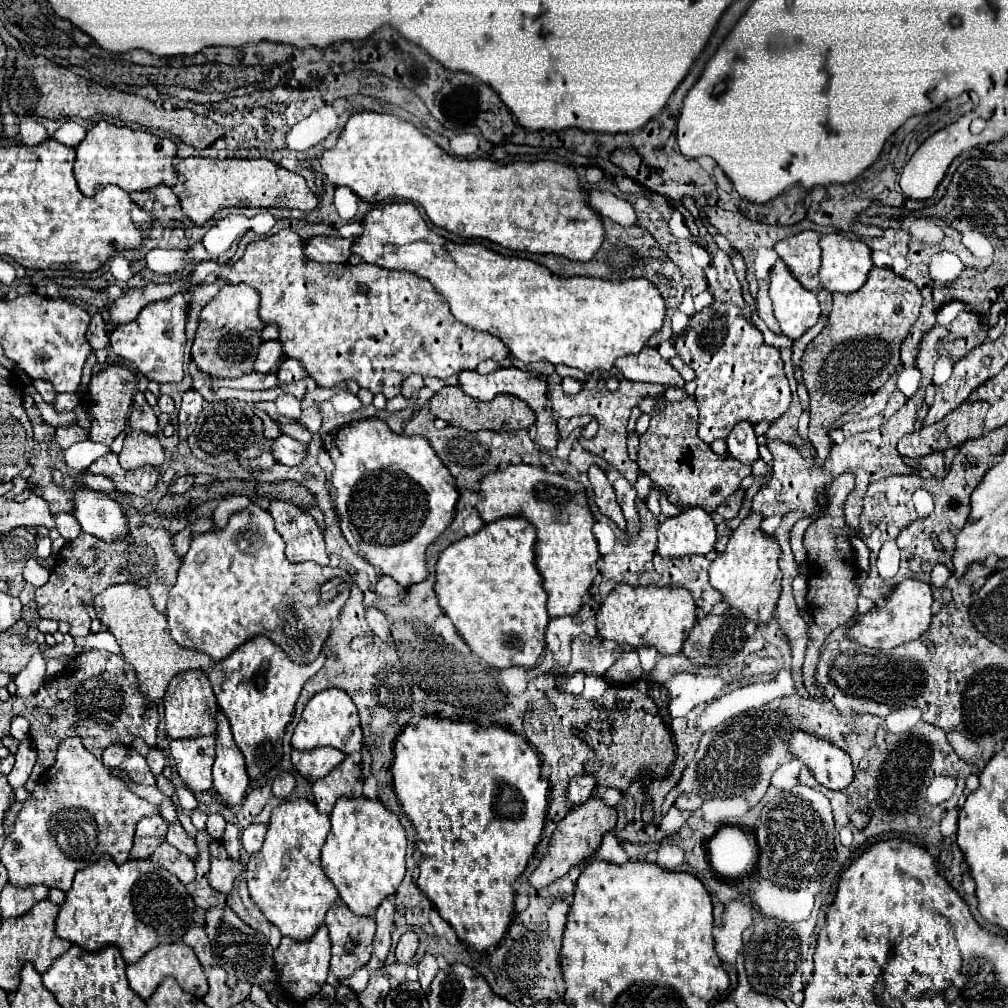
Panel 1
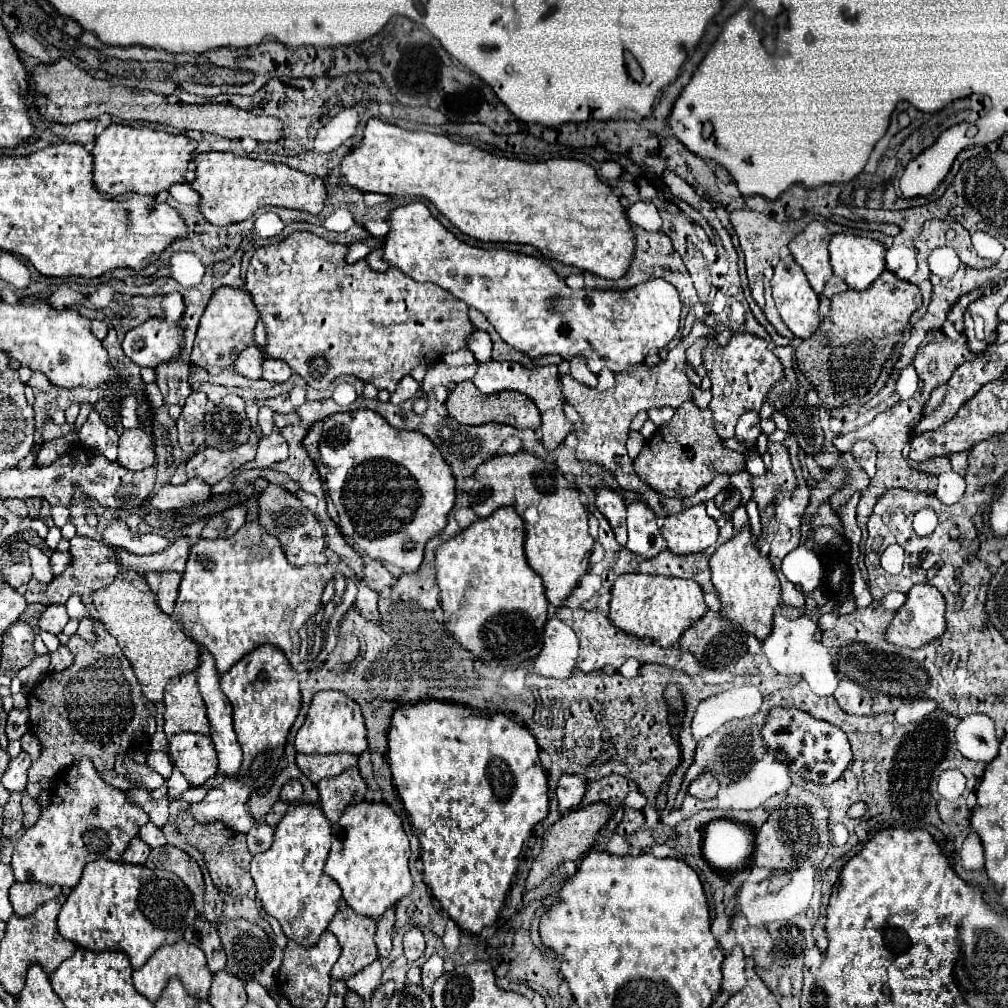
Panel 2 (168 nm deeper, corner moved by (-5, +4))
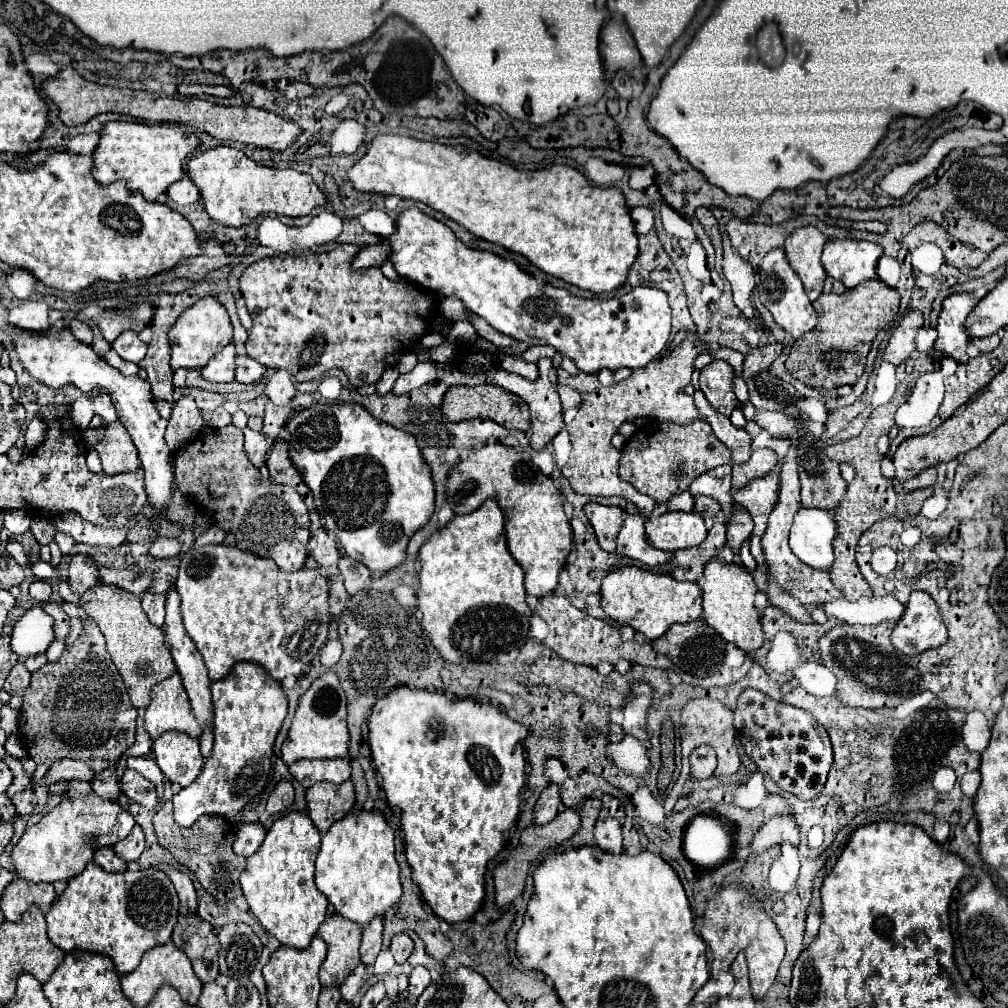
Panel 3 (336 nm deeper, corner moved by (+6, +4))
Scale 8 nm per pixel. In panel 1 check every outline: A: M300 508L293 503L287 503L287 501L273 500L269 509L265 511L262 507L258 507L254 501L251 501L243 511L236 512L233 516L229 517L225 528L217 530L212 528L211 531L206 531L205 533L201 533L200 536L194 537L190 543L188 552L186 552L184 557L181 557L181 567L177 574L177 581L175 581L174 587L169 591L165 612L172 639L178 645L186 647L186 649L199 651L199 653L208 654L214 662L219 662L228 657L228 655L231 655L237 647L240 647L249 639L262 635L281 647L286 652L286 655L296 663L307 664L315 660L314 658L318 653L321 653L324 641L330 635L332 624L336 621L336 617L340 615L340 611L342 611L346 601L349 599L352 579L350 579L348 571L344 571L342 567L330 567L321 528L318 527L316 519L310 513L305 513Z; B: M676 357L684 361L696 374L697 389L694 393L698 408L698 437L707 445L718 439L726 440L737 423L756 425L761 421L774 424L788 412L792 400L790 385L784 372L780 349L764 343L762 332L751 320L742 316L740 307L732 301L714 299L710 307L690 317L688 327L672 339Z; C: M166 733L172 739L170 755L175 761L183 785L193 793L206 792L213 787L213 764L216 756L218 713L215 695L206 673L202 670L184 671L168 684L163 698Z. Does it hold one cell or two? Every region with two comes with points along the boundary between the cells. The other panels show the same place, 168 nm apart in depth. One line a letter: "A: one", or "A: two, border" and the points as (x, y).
A: two, border (267, 509), (275, 529), (283, 538), (284, 553), (290, 561), (328, 565)
B: one
C: two, border (214, 735), (208, 734), (172, 740)

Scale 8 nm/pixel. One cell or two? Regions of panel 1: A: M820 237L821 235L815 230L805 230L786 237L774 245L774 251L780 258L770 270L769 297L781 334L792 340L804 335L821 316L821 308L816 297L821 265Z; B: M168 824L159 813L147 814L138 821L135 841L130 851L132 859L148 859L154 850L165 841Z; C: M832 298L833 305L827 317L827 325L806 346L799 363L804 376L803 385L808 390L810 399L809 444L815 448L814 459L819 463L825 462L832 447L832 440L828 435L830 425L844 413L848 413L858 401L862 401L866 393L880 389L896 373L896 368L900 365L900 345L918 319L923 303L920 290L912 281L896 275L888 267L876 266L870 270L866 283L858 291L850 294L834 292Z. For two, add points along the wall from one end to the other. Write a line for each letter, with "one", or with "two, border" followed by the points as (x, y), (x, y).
A: two, border (779, 259), (800, 283), (806, 288), (815, 291)
B: two, border (135, 836), (159, 835), (163, 837)
C: one

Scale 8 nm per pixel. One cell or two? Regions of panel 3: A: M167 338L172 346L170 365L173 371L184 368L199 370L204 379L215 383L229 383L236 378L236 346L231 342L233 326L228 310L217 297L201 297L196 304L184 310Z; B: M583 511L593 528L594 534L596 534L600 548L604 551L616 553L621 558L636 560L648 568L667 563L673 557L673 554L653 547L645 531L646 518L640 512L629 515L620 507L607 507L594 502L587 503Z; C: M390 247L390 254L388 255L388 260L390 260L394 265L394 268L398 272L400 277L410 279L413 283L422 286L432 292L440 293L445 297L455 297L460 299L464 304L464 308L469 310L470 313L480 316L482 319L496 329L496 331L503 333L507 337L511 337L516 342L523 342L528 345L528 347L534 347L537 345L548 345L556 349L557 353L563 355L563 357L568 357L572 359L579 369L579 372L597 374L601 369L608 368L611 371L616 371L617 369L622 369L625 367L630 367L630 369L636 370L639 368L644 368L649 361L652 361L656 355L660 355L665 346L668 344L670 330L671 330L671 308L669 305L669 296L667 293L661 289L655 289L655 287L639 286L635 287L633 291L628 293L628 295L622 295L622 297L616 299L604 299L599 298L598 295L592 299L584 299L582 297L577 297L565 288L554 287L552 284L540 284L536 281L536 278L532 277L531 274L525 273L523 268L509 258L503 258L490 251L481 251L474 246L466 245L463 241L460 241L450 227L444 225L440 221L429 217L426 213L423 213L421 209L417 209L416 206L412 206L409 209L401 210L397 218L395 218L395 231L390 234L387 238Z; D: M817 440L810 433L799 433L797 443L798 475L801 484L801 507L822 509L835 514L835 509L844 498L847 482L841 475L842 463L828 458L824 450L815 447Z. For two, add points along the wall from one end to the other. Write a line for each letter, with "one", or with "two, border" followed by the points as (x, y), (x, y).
A: two, border (231, 342), (217, 352), (199, 370)
B: two, border (626, 513), (616, 537), (615, 552)
C: one
D: one

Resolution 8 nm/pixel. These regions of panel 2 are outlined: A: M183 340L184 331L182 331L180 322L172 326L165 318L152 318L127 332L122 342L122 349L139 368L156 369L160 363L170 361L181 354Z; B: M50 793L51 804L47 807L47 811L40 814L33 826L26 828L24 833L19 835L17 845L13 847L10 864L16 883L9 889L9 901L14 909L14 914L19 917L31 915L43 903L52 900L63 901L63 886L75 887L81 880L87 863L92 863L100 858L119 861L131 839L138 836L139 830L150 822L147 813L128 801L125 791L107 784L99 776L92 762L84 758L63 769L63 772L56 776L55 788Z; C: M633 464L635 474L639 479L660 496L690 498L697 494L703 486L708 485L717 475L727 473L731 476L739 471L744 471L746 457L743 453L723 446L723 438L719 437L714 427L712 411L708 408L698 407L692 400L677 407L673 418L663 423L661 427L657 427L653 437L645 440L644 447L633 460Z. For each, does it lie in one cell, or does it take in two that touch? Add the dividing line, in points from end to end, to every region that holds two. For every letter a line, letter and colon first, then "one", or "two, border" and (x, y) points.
A: one
B: two, border (16, 882), (35, 881), (58, 884), (62, 887)
C: one

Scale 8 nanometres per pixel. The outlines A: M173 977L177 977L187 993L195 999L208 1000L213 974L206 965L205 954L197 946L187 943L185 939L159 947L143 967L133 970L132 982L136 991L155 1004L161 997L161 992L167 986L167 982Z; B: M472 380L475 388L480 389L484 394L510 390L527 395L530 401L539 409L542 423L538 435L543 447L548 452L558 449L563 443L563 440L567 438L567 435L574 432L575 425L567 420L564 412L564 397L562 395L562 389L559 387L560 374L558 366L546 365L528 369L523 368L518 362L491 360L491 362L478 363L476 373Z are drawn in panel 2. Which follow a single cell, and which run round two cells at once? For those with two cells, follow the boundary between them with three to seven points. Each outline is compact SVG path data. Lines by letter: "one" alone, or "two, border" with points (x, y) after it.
A: one
B: one

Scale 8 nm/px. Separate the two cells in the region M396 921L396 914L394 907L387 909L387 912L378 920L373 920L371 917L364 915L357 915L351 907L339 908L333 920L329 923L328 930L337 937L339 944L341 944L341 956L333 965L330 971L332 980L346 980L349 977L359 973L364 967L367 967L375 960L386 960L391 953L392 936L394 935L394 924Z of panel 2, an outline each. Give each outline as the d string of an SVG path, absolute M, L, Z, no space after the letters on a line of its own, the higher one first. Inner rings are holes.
M347 905L337 910L328 926L341 944L341 956L330 971L332 980L349 979L378 959L374 941L376 929L376 920L357 915Z
M394 907L387 909L387 912L376 920L377 929L374 935L374 941L378 950L378 958L386 960L391 953L392 936L394 935L394 924L396 914Z

